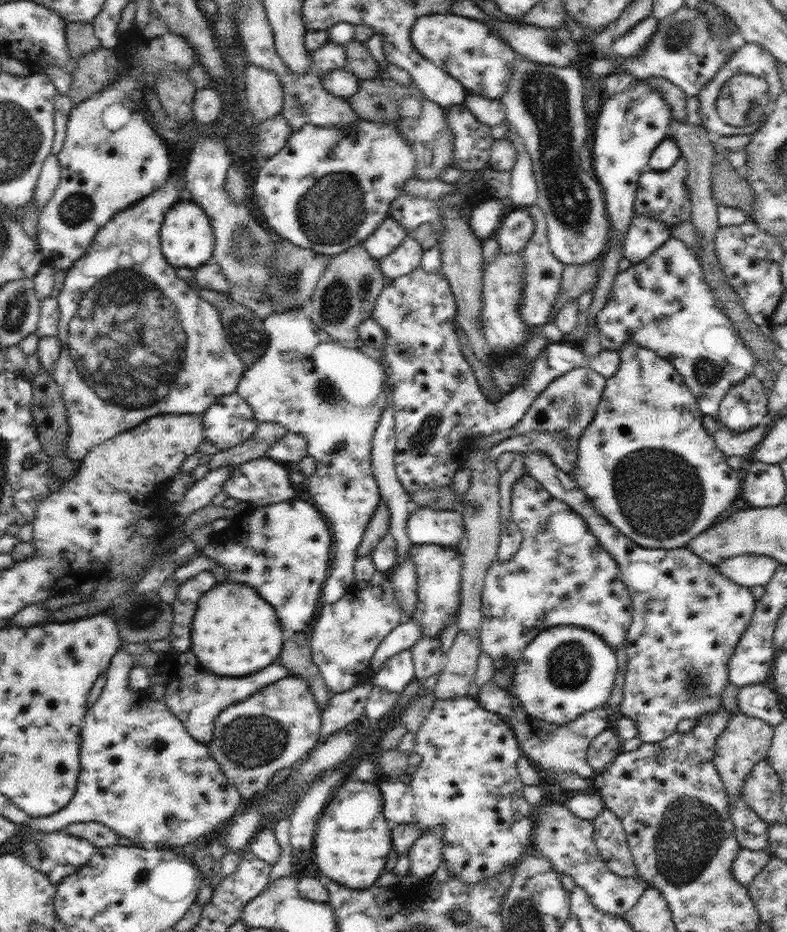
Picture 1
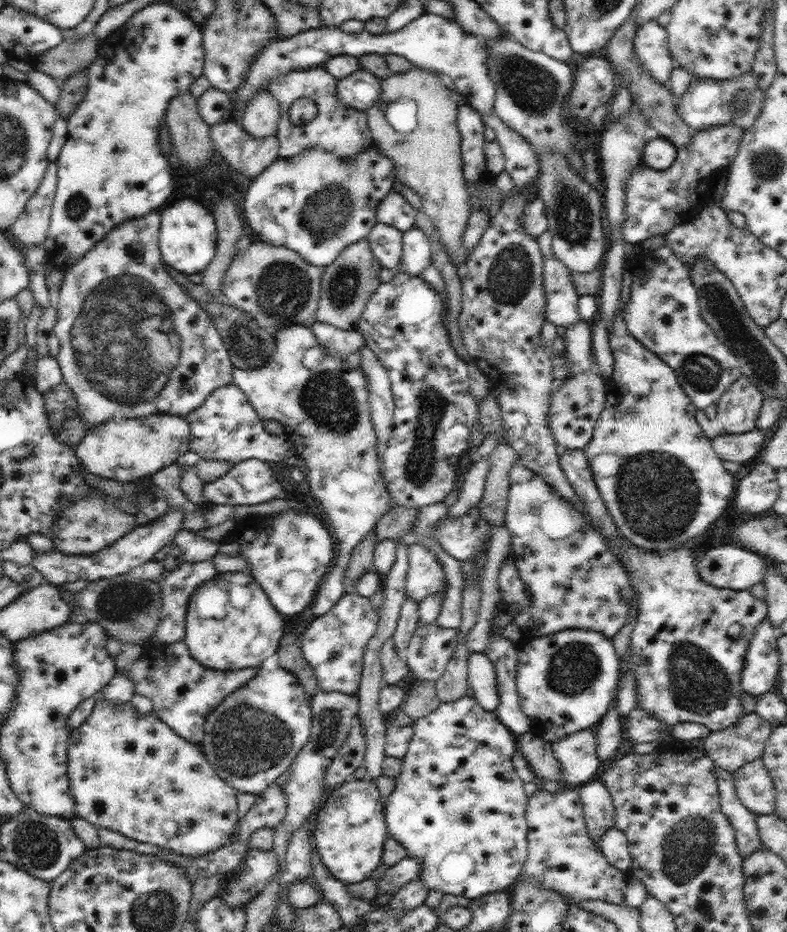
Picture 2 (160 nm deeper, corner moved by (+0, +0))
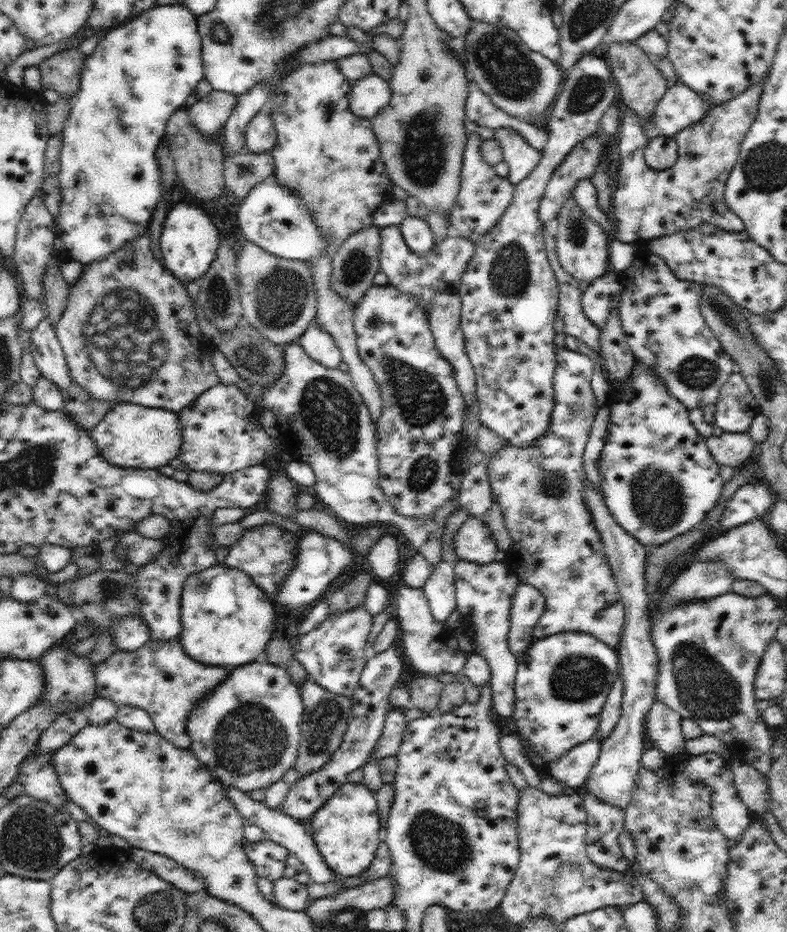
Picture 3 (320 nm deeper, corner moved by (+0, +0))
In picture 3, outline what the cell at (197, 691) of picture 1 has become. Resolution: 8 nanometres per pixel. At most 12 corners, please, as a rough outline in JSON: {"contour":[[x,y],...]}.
{"contour":[[150,639],[95,664],[96,695],[188,749],[193,706],[229,673]]}

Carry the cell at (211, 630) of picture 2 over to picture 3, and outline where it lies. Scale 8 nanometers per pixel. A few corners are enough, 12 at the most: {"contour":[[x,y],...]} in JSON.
{"contour":[[218,563],[181,590],[179,641],[242,666],[276,628],[275,600]]}

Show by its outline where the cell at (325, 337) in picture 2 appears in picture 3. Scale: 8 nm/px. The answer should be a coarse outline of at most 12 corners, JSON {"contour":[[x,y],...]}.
{"contour":[[315,321],[299,338],[304,352],[328,368],[343,361],[334,339]]}

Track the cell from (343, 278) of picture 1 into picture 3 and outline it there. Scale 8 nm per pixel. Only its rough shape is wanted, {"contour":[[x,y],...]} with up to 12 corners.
{"contour":[[381,228],[351,234],[332,257],[332,288],[353,308],[381,270]]}

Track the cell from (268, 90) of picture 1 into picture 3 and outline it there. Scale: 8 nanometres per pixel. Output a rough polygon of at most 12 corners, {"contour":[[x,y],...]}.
{"contour":[[257,113],[246,127],[245,144],[254,154],[276,144],[271,113]]}

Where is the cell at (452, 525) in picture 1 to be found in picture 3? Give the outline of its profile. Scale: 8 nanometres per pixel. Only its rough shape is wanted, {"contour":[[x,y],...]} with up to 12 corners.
{"contour":[[483,518],[457,530],[458,559],[488,564],[500,551]]}

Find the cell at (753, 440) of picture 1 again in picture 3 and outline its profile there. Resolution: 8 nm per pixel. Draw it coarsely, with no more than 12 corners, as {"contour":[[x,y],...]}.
{"contour":[[748,433],[706,439],[721,466],[740,468],[755,447]]}

